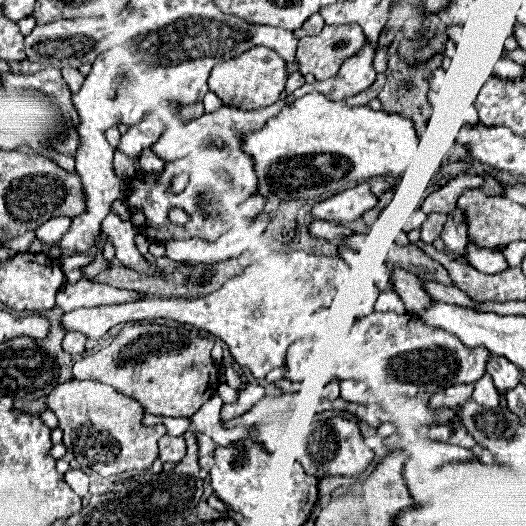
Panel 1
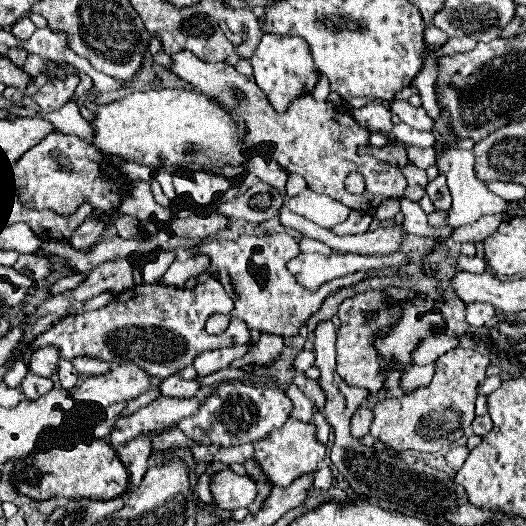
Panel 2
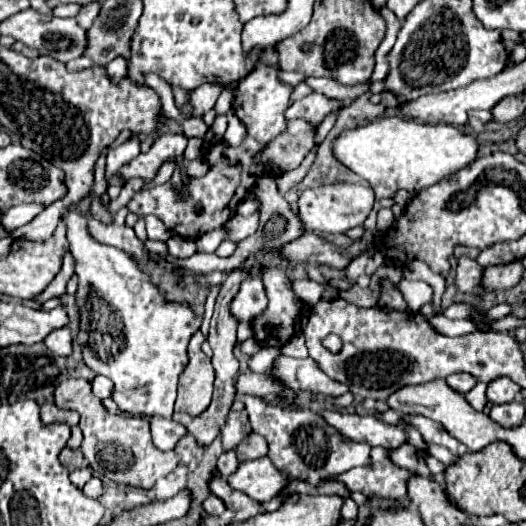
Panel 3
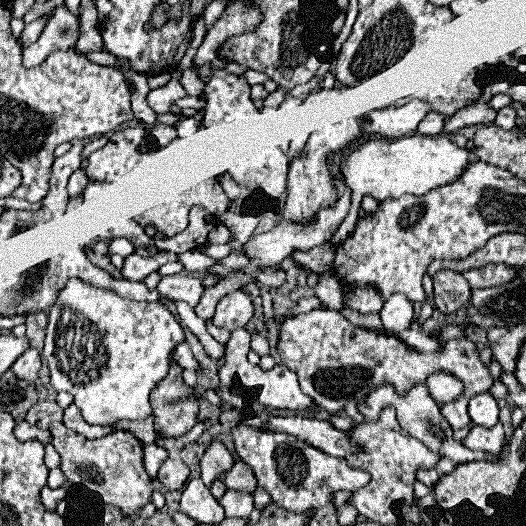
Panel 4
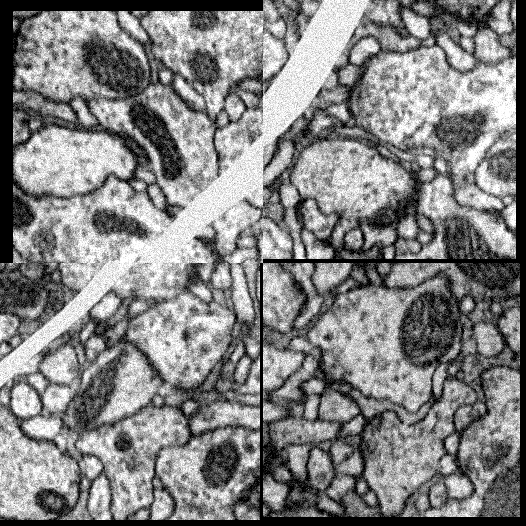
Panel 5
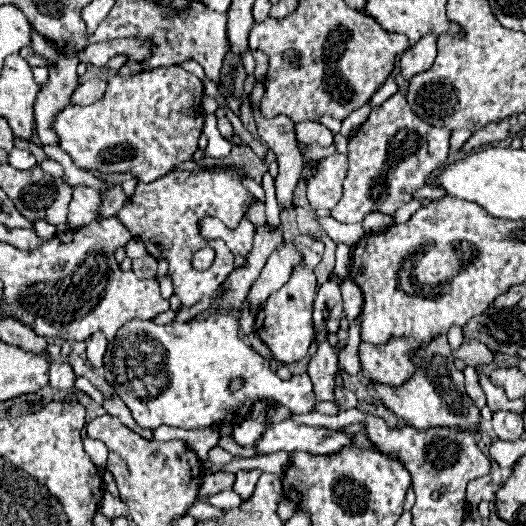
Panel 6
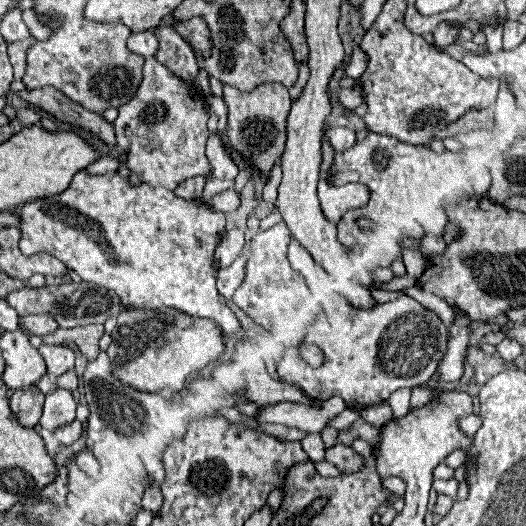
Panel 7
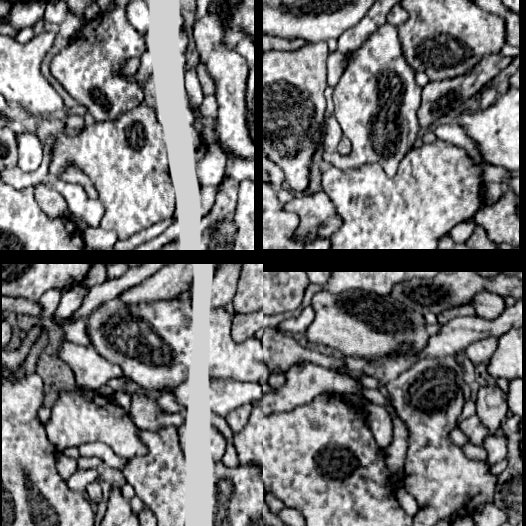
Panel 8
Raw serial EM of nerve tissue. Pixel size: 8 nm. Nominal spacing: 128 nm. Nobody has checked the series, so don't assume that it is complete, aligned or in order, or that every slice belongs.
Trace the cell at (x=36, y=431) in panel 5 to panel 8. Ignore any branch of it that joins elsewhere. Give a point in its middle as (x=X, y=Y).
(x=476, y=432)

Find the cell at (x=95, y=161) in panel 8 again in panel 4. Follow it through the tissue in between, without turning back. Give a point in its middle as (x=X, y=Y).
(x=120, y=162)

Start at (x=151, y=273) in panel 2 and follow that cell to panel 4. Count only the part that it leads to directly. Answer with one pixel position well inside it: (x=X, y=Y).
(x=397, y=313)

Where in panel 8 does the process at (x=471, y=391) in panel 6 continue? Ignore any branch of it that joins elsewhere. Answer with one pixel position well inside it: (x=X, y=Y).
(x=449, y=485)

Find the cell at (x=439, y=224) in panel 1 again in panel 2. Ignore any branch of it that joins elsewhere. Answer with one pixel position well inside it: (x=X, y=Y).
(x=127, y=227)

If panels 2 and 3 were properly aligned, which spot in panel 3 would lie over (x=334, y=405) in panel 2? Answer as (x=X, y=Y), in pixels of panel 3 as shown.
(x=215, y=431)

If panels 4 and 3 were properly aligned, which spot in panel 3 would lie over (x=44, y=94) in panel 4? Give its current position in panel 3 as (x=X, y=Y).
(x=83, y=94)

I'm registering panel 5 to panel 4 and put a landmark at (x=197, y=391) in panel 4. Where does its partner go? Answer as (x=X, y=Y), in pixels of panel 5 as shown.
(x=311, y=378)

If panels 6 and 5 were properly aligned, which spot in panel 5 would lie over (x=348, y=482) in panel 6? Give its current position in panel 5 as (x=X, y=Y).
(x=222, y=460)

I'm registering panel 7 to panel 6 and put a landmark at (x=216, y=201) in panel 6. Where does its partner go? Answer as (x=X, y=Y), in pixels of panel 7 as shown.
(x=344, y=170)

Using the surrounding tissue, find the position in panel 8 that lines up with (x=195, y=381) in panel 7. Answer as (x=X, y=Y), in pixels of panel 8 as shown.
(x=355, y=371)

